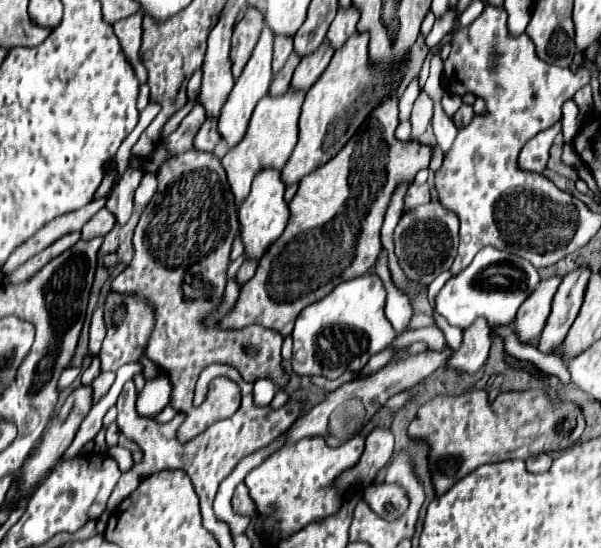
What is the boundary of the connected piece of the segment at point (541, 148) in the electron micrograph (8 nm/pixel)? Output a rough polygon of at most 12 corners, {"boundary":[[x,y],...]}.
{"boundary":[[561,122],[531,138],[517,158],[525,172],[543,174]]}

